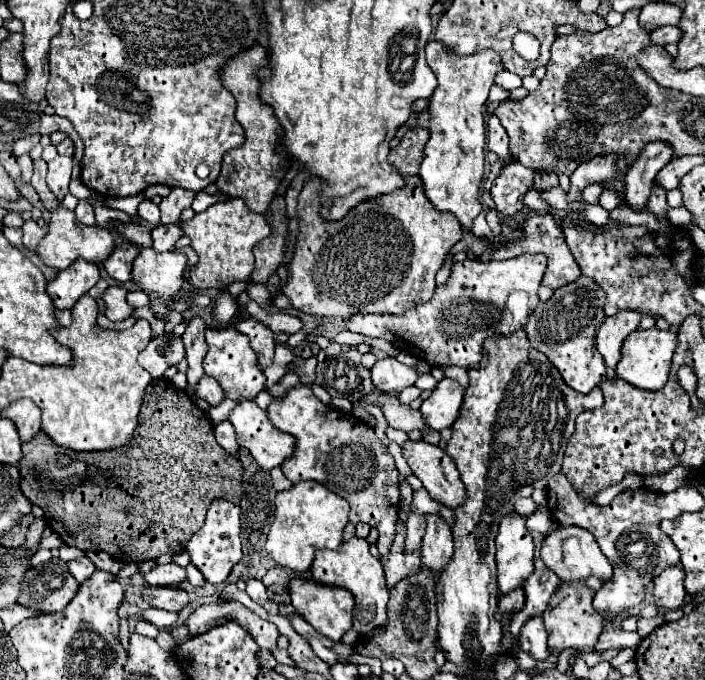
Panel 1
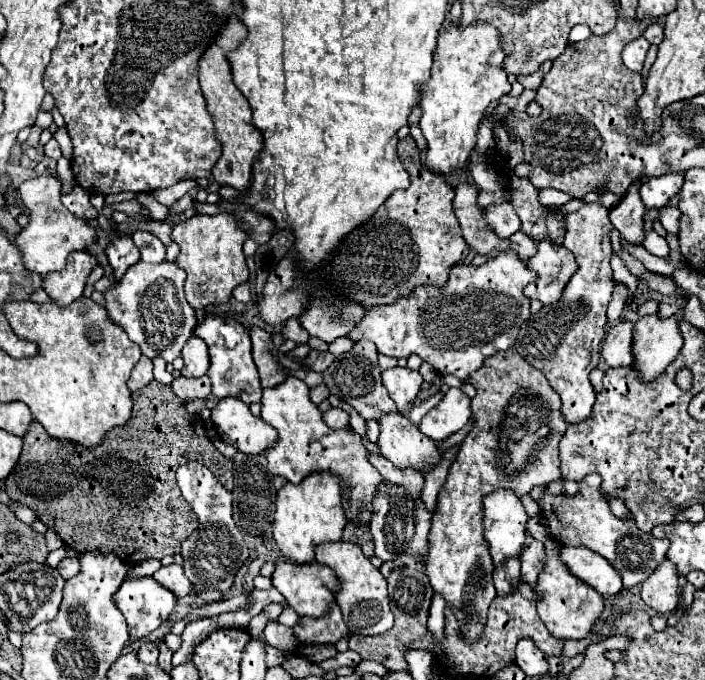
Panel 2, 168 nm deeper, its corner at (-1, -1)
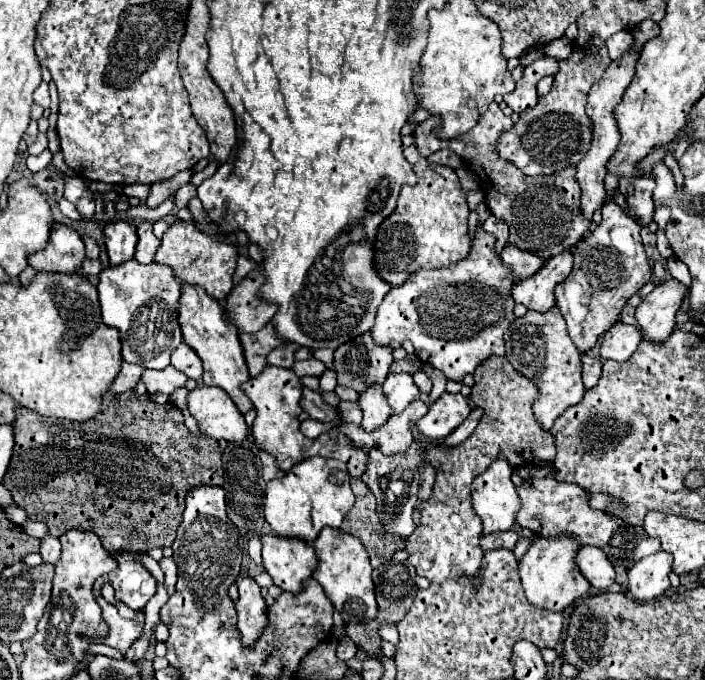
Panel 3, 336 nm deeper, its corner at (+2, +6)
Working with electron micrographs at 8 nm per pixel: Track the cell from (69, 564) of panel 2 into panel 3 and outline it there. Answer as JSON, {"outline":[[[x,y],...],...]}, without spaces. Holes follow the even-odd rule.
{"outline":[[[46,536],[42,540],[42,546],[40,546],[40,554],[44,558],[44,562],[58,562],[60,560],[60,552],[62,552],[62,546],[60,546],[60,540],[52,538],[52,536]]]}

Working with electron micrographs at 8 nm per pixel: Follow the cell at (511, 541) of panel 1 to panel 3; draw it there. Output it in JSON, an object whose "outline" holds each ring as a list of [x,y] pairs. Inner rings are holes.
{"outline":[[[498,458],[498,462],[492,462],[492,466],[472,482],[472,508],[482,520],[484,534],[506,532],[516,522],[522,502],[510,476],[512,468],[504,458]]]}

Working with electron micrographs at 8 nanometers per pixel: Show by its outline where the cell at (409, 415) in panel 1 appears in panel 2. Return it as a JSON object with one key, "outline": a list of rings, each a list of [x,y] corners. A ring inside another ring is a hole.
{"outline":[[[359,339],[351,351],[335,357],[331,367],[323,373],[323,379],[329,387],[329,393],[349,403],[363,419],[379,419],[383,413],[397,411],[395,403],[391,401],[387,389],[381,383],[381,369],[377,363],[377,349],[373,341]]]}

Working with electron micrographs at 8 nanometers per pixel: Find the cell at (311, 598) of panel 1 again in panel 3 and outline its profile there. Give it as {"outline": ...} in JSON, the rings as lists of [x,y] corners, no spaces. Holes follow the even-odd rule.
{"outline":[[[280,536],[262,538],[262,560],[264,570],[272,576],[274,584],[292,594],[304,590],[304,582],[312,578],[312,572],[318,566],[312,544]]]}

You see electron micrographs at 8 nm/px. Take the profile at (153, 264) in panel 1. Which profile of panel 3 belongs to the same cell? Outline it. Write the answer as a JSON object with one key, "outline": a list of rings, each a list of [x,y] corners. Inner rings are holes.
{"outline":[[[132,258],[120,266],[104,268],[98,278],[102,320],[104,324],[120,330],[122,358],[146,368],[166,368],[170,360],[164,360],[164,356],[176,350],[182,342],[178,322],[182,282],[176,274],[164,264],[140,264]]]}

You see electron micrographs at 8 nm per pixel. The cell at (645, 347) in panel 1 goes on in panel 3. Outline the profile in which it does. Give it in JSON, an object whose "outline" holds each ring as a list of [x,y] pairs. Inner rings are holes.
{"outline":[[[678,280],[660,282],[636,308],[636,322],[644,334],[644,340],[664,344],[676,328],[676,312],[684,300],[686,286]]]}

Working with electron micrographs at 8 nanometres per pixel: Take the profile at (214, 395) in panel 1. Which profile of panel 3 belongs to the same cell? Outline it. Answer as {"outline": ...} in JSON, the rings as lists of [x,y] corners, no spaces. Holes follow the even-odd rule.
{"outline":[[[168,366],[164,370],[144,370],[142,382],[150,394],[172,394],[176,388],[186,386],[188,376],[180,374],[174,366]]]}

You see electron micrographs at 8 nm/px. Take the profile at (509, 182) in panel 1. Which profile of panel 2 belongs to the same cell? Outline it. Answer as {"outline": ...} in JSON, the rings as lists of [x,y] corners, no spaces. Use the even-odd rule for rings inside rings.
{"outline":[[[501,203],[501,205],[489,207],[485,217],[487,217],[487,225],[491,225],[491,231],[497,233],[497,237],[511,237],[521,227],[521,221],[519,221],[515,209],[511,207],[511,203]]]}

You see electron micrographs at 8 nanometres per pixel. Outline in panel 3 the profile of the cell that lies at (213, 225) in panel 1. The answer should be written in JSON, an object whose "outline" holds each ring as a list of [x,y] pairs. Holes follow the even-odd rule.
{"outline":[[[176,220],[164,232],[162,246],[158,248],[154,260],[160,262],[160,264],[168,264],[182,282],[198,284],[198,286],[202,286],[206,290],[206,294],[210,298],[222,302],[230,294],[230,290],[234,288],[232,274],[236,270],[238,248],[234,244],[226,244],[226,242],[222,242],[218,238],[212,238],[210,234],[198,230],[194,222]]]}

